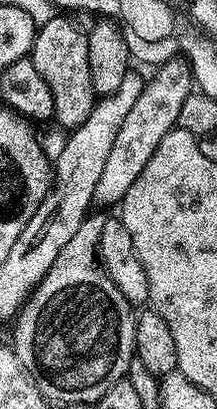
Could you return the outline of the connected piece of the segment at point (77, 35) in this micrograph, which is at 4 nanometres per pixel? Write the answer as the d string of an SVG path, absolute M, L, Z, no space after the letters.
M61 16L40 23L37 35L33 41L31 57L39 76L47 80L47 88L51 88L53 101L53 118L56 125L65 132L72 132L91 116L91 108L95 101L93 85L91 84L91 64L87 44L89 35L80 30L73 22Z

